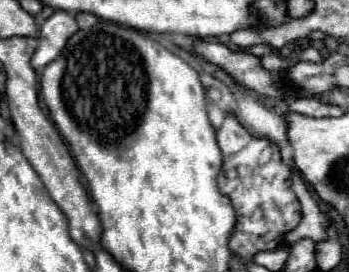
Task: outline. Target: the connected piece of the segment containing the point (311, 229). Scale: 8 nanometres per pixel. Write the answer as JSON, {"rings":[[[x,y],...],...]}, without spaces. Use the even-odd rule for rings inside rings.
{"rings":[[[292,168],[292,188],[302,204],[302,222],[292,232],[288,232],[284,240],[288,244],[294,244],[302,238],[310,238],[314,242],[324,240],[326,238],[326,218],[324,218],[322,210],[318,208],[316,200],[312,200],[310,192],[296,168]]]}

